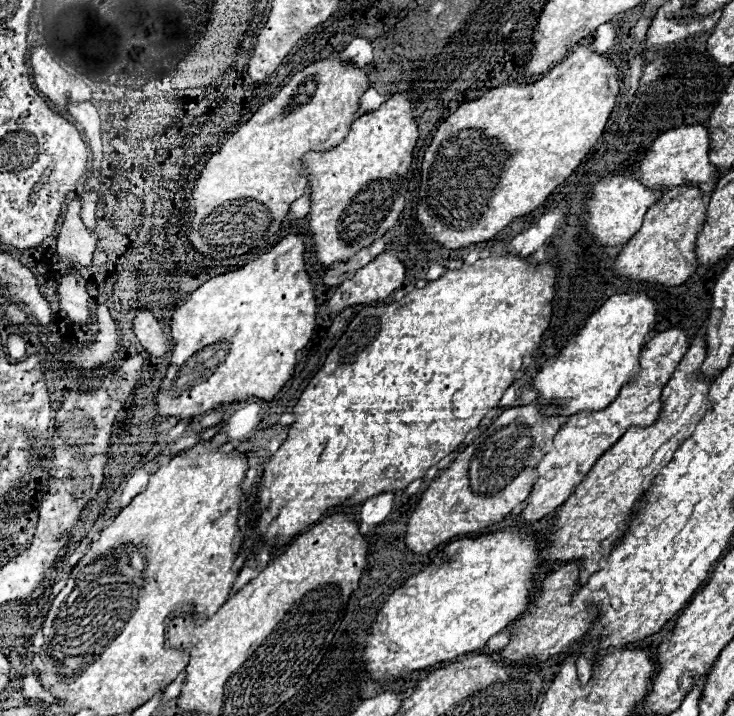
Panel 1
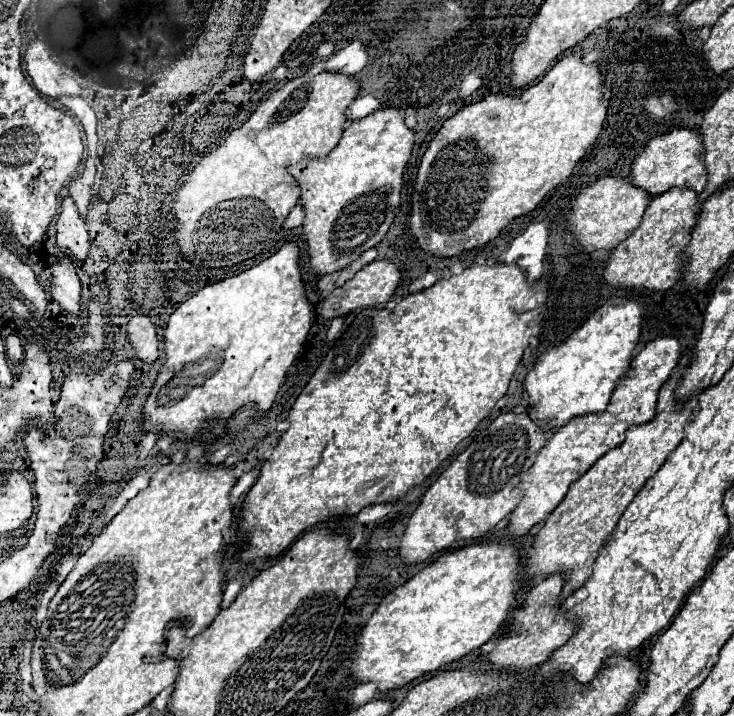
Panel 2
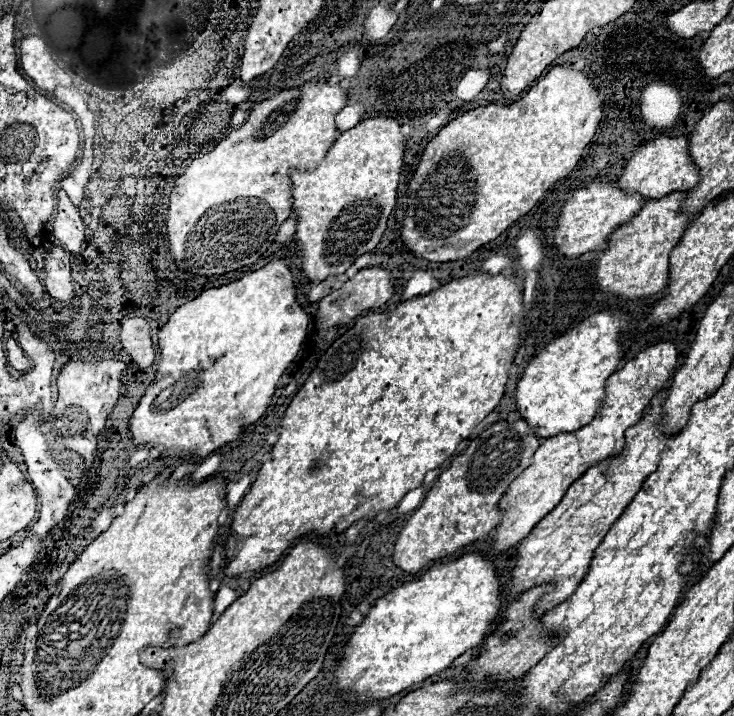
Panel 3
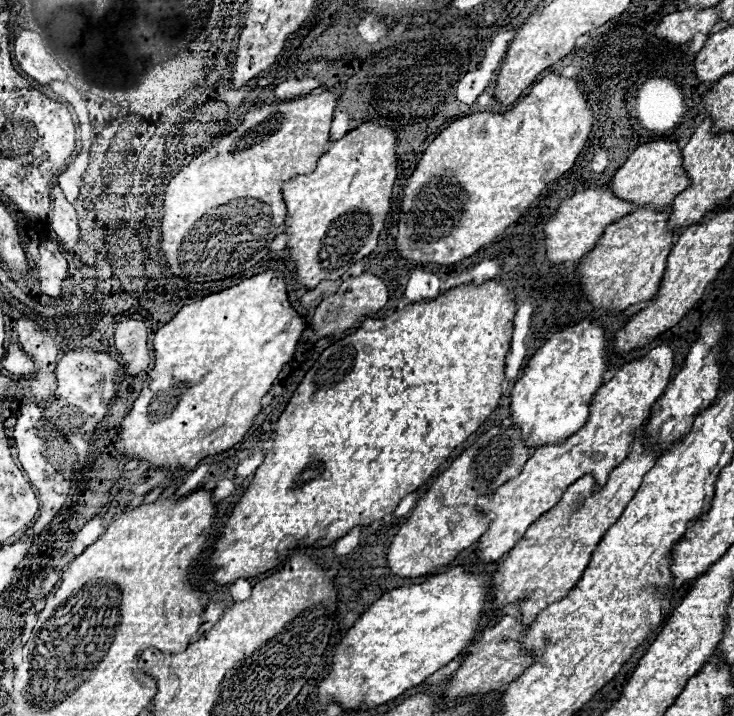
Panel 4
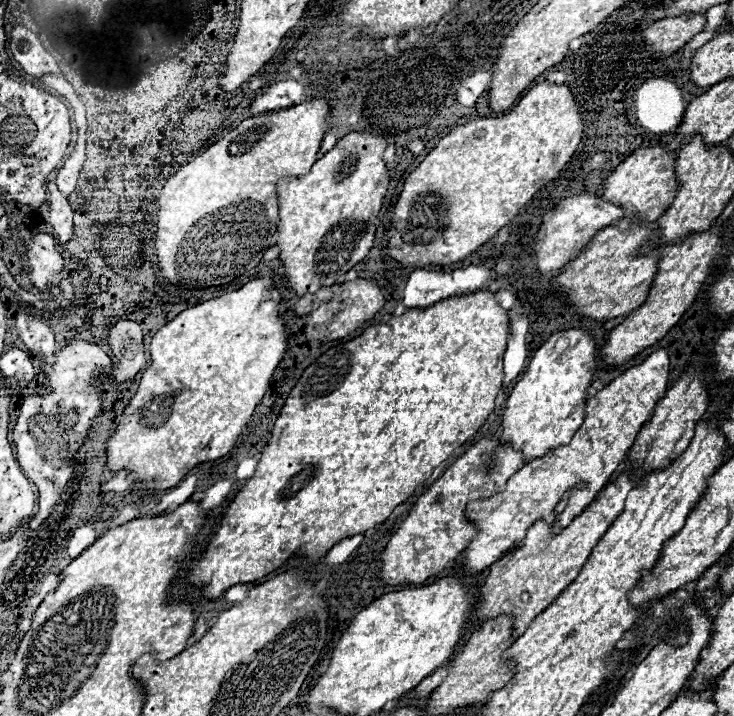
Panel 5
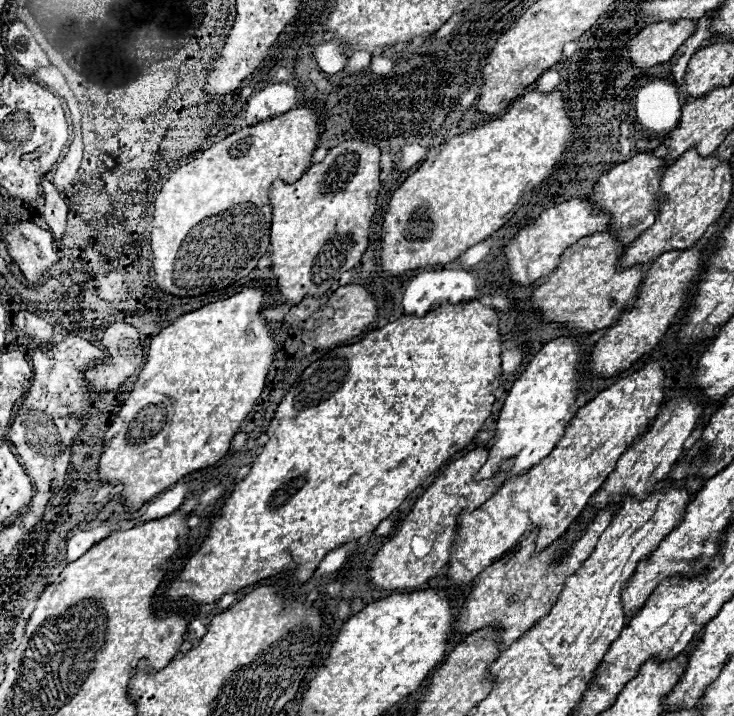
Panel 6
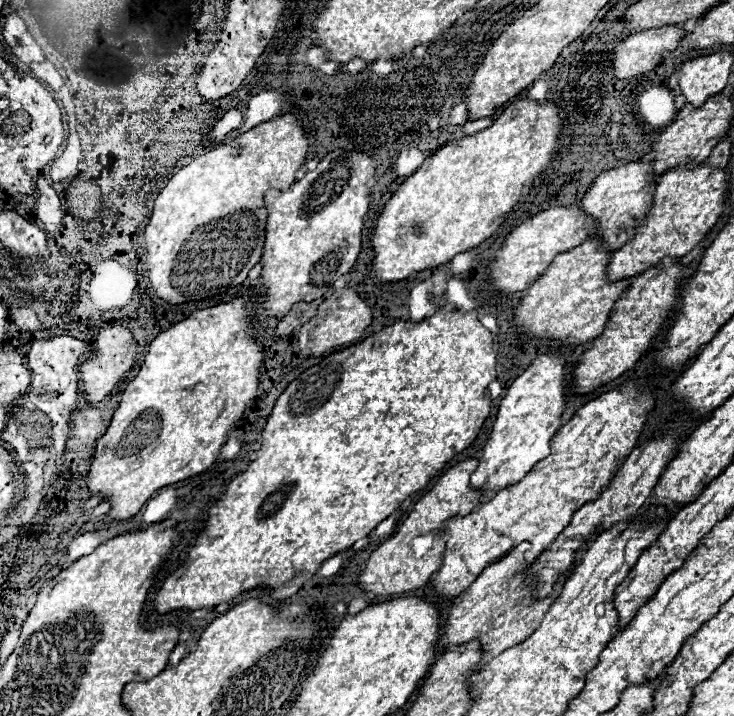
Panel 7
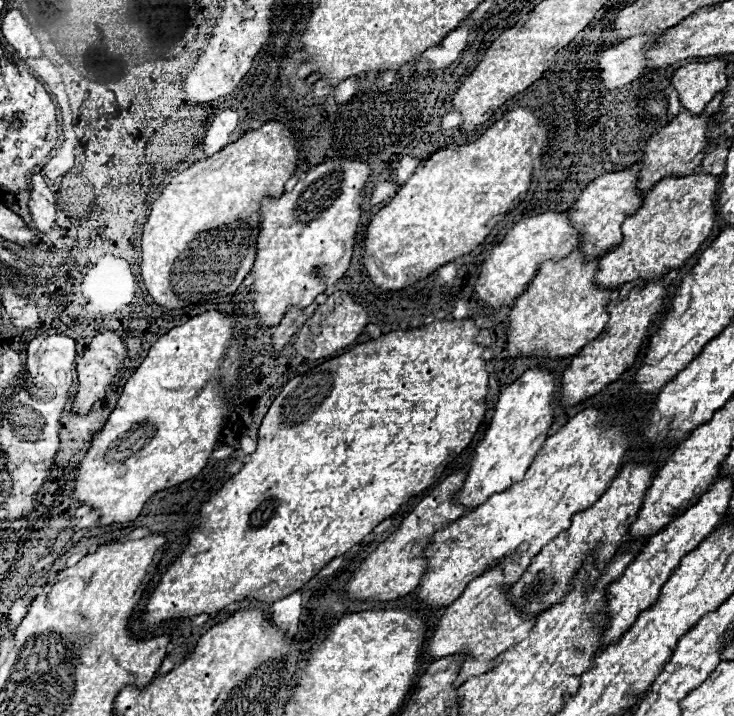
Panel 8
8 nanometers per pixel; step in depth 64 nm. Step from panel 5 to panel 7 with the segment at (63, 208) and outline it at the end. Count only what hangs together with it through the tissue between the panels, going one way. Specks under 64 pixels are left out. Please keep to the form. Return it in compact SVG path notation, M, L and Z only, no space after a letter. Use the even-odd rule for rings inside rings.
M38 176L36 180L36 218L42 222L40 228L48 234L58 232L58 228L62 226L60 200L50 184L44 180L44 176Z

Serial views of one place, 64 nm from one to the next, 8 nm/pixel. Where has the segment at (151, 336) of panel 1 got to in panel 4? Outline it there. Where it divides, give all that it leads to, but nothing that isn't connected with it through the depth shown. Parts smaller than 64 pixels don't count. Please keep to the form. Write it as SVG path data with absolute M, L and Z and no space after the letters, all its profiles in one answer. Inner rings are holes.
M122 320L114 332L114 346L122 356L122 372L136 376L150 364L150 352L146 348L146 326L140 320Z

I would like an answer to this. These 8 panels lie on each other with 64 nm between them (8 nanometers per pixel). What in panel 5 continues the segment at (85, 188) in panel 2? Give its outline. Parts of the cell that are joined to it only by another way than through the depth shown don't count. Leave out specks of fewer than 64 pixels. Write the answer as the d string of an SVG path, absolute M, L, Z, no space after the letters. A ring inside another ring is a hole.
M80 126L74 150L70 152L70 156L66 158L64 166L58 170L58 176L56 176L56 186L64 196L72 194L72 190L76 188L76 180L82 164L84 164L84 128Z

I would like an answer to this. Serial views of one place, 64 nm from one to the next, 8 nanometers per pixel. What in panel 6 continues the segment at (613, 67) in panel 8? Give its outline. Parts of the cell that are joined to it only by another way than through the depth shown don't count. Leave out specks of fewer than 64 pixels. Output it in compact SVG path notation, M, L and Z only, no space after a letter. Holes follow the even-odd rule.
M690 20L658 22L640 30L628 44L628 62L636 68L652 68L674 56L680 44L684 44L696 32L696 24Z

